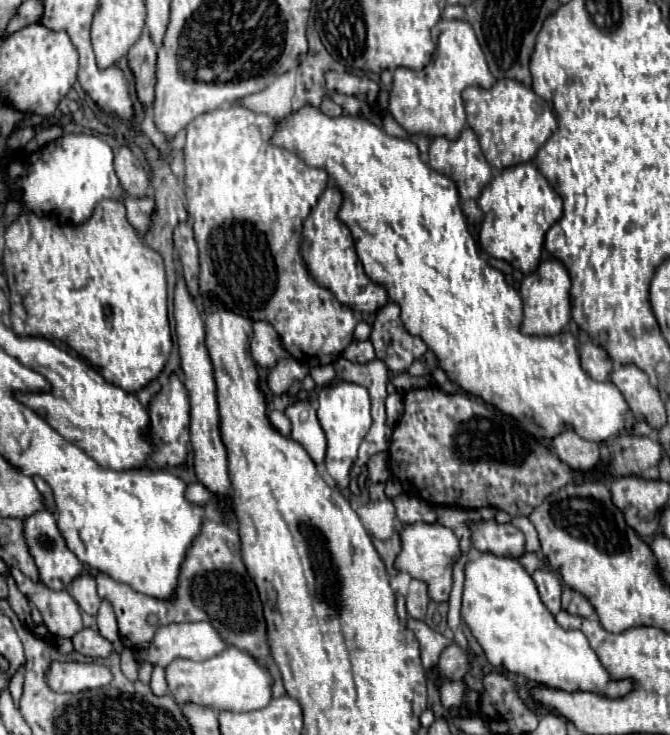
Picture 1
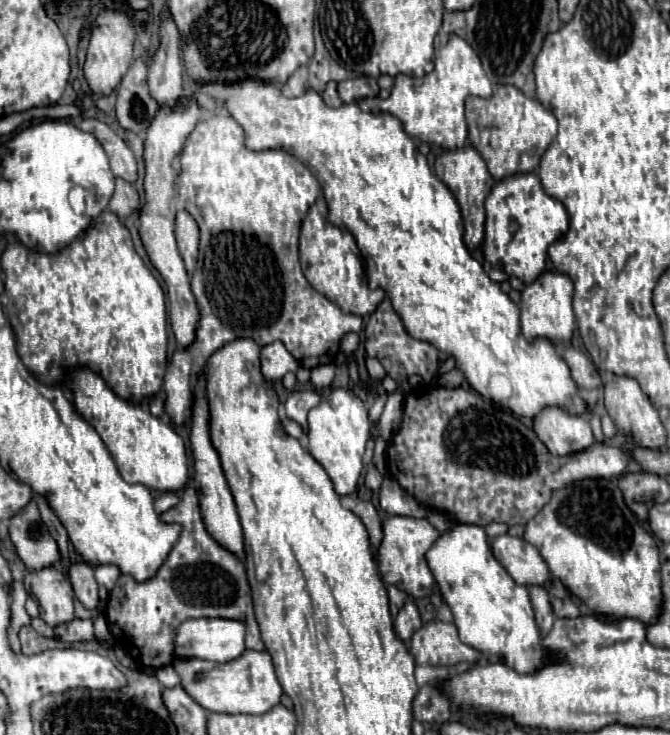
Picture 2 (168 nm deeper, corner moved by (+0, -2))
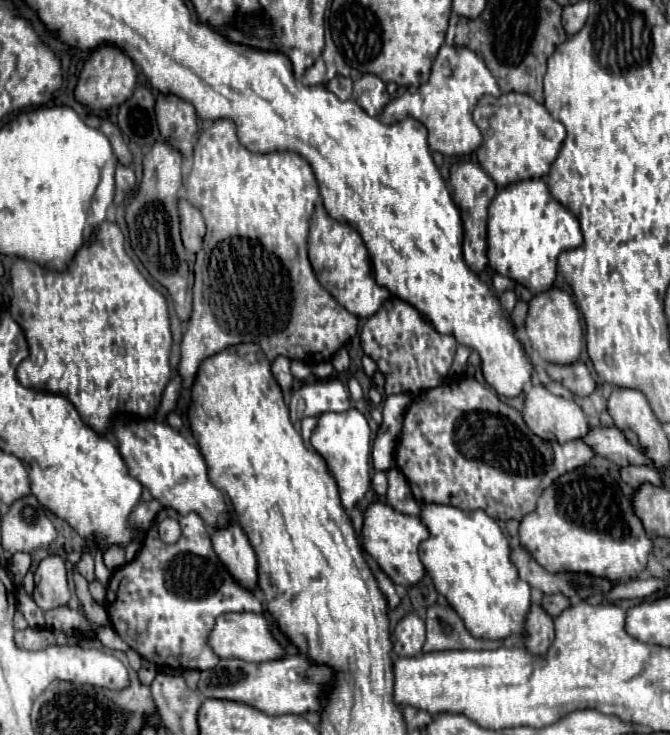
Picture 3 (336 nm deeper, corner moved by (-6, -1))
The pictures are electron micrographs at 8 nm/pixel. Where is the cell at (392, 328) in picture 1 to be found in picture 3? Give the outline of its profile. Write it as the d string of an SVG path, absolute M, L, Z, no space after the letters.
M389 297L363 325L361 347L385 375L385 393L399 395L405 391L421 393L439 387L453 363L457 341L453 335L437 333L433 323L427 321L413 305L405 303L403 299Z

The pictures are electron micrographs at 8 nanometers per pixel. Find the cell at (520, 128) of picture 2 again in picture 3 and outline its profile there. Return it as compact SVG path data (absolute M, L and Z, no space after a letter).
M503 93L497 99L491 95L481 97L473 121L483 135L483 145L477 149L479 165L499 187L545 177L565 139L565 127L541 103L523 93Z

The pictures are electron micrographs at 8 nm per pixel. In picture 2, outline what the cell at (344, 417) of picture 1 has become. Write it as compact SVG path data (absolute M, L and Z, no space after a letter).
M335 388L309 412L309 452L329 474L339 496L351 494L357 486L363 468L363 452L369 440L369 414L357 394L345 388Z

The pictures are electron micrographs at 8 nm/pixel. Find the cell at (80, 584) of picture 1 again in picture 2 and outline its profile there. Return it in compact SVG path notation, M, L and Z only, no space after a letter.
M79 562L79 564L71 564L67 574L75 592L75 598L87 608L87 610L95 610L99 606L99 586L93 574L93 566Z

